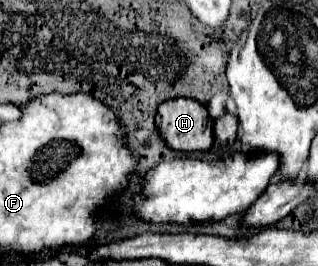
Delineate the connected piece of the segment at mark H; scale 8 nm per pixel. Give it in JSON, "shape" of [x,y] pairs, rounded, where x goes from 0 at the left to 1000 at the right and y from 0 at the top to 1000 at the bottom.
{"shape":[[[550,368],[513,383],[487,466],[538,564],[638,571],[670,549],[670,459],[619,376]]]}

